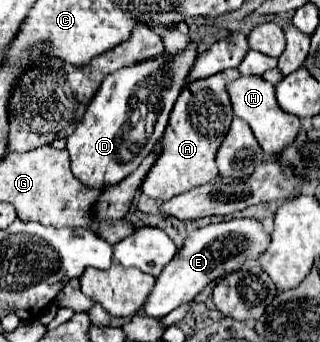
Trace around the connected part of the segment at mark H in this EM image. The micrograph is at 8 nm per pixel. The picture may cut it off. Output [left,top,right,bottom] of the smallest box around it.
[228,75,302,159]

